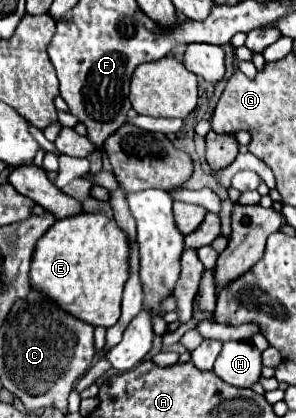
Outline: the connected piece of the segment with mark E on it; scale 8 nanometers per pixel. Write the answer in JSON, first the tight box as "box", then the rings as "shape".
{"box":[29,213,129,327],"shape":[[[79,213],[77,217],[57,219],[47,229],[47,233],[37,241],[31,257],[29,281],[33,289],[43,293],[47,299],[51,299],[55,305],[59,305],[65,313],[73,315],[75,319],[81,319],[95,327],[97,325],[111,327],[117,323],[121,315],[121,293],[129,277],[127,257],[129,257],[127,237],[121,233],[115,221],[107,219],[103,213]]]}

